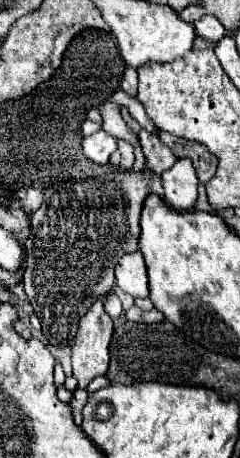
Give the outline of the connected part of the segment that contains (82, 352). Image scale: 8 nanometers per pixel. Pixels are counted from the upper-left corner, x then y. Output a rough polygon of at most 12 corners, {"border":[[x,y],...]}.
{"border":[[98,299],[72,345],[78,387],[108,373],[112,319]]}

